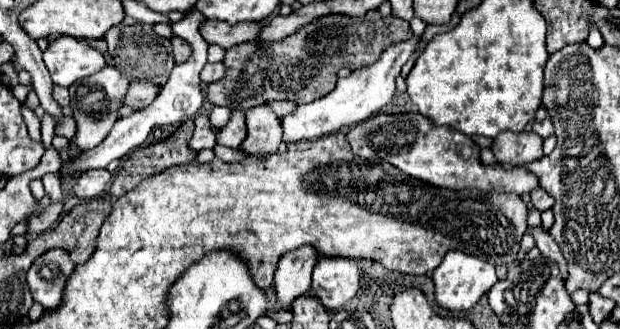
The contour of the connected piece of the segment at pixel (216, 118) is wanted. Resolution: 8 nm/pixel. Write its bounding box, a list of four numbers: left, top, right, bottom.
[209,107,231,131]

